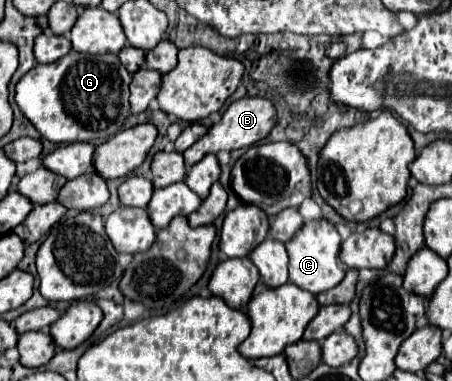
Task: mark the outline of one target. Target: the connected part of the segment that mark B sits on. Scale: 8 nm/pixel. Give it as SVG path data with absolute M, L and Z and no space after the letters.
M240 98L240 100L234 100L226 112L222 114L220 122L216 122L208 132L206 136L196 142L196 146L190 146L186 152L184 152L184 162L186 162L186 168L194 166L196 162L200 162L206 154L216 154L220 150L238 150L238 148L248 148L260 140L264 140L270 130L274 128L276 124L276 110L272 106L272 102L268 102L266 98Z

